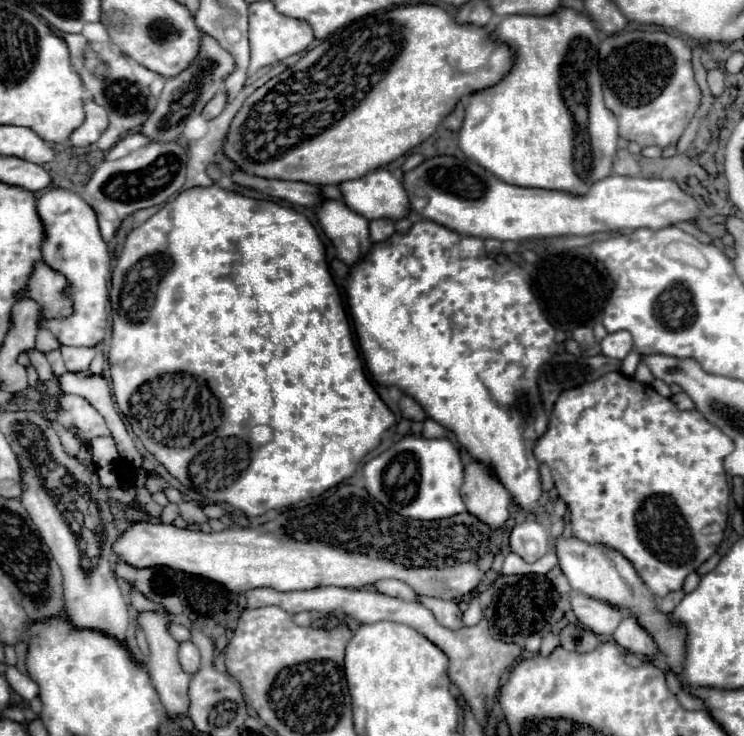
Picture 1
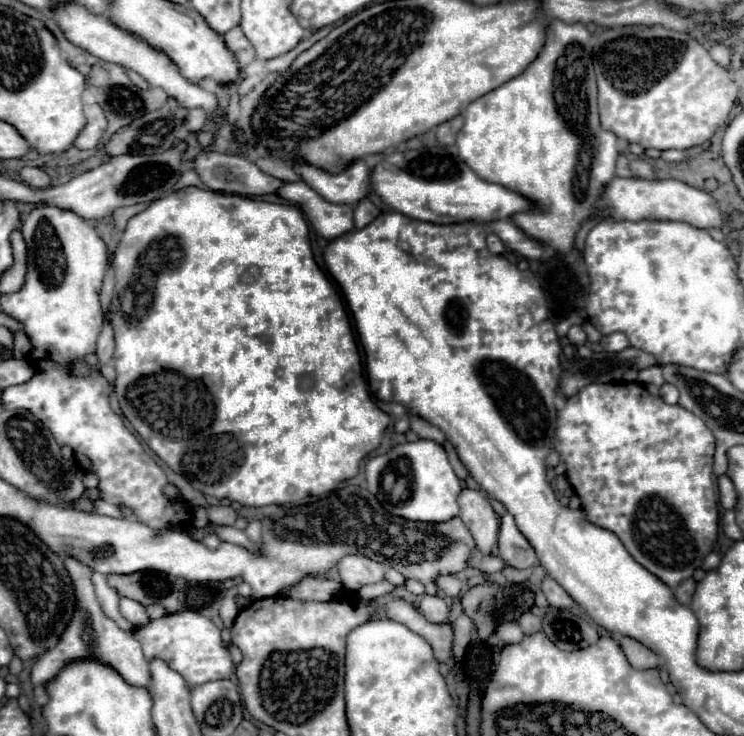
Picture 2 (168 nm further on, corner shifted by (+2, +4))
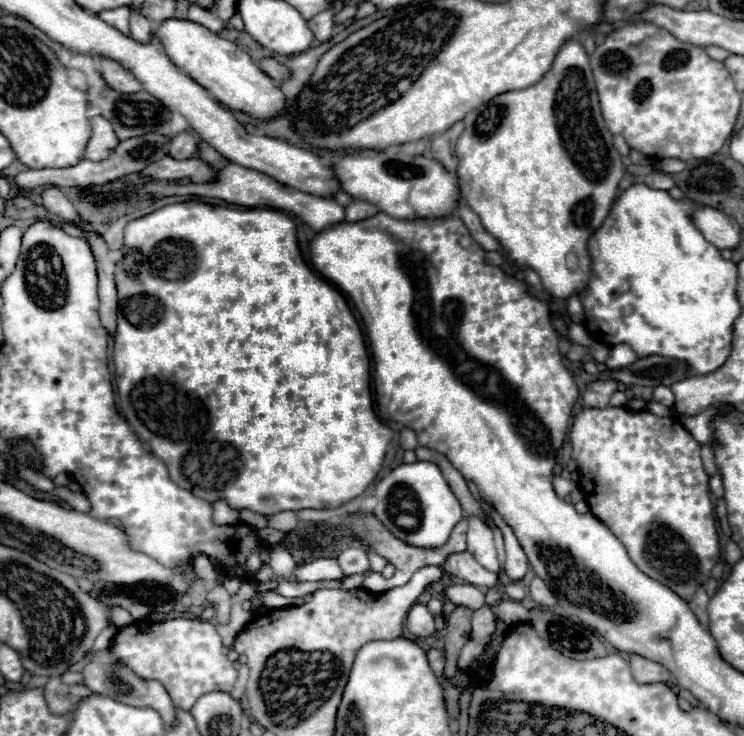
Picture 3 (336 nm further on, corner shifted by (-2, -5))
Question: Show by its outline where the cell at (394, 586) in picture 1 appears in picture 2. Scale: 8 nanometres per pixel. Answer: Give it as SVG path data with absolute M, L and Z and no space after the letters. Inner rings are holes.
M347 555L345 559L341 559L339 575L341 575L345 589L349 591L357 591L363 585L385 579L383 567L365 555Z

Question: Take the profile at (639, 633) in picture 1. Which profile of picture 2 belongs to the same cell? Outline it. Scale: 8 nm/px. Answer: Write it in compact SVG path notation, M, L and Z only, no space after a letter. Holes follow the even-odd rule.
M619 635L617 643L621 645L621 649L623 649L623 653L633 669L655 669L661 665L659 657L651 649L647 649L645 645L641 645L639 641Z

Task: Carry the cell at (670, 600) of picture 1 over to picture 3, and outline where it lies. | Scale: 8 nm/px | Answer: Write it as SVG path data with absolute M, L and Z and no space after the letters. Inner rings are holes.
M699 586L697 592L695 592L695 596L693 596L693 600L689 602L689 608L693 610L693 614L699 618L699 622L703 626L707 626L707 602L709 602L709 596L707 596L705 588Z

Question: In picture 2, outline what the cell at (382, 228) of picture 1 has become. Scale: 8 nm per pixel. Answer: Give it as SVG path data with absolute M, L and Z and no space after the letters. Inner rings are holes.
M361 199L359 203L355 203L353 213L355 213L355 217L353 217L355 227L357 227L357 229L361 229L361 227L369 225L369 223L379 215L379 209L373 205L373 201L371 201L371 199Z

